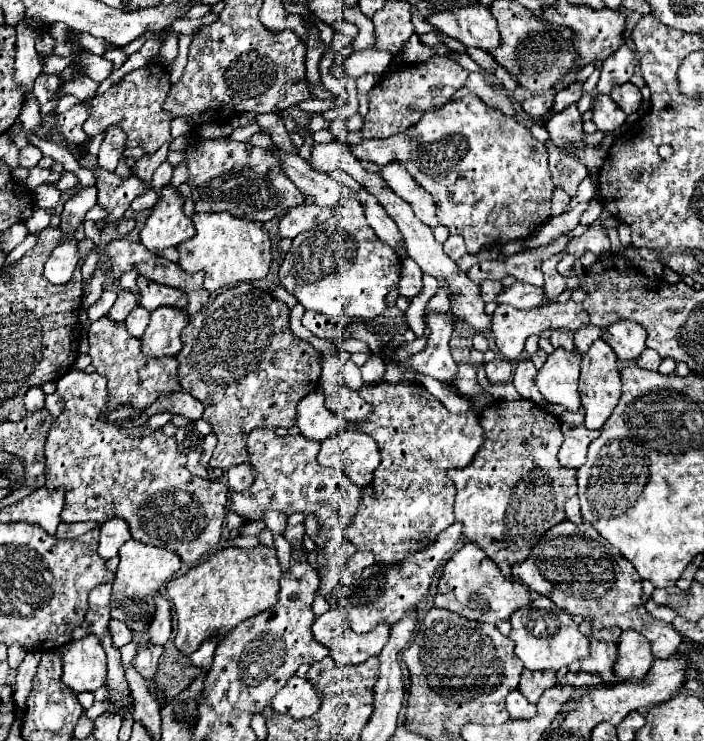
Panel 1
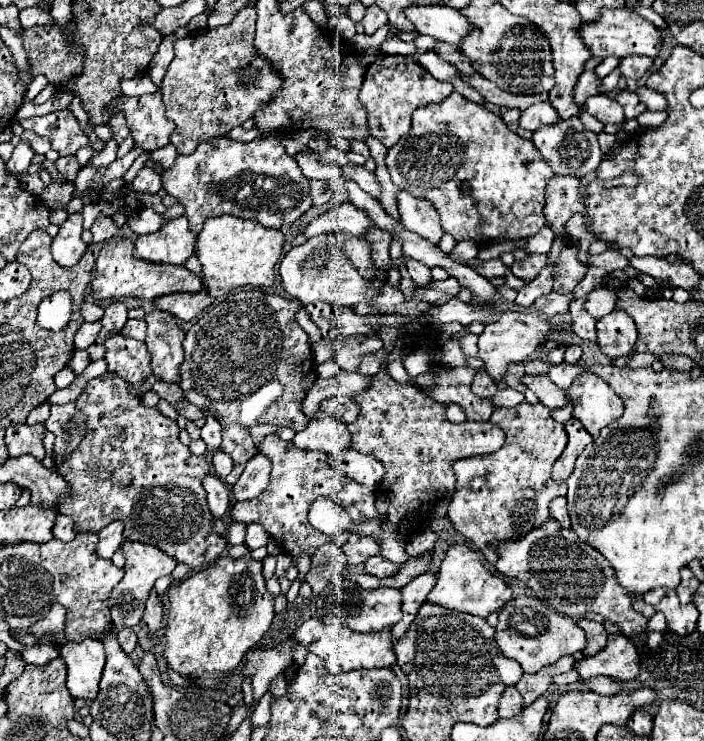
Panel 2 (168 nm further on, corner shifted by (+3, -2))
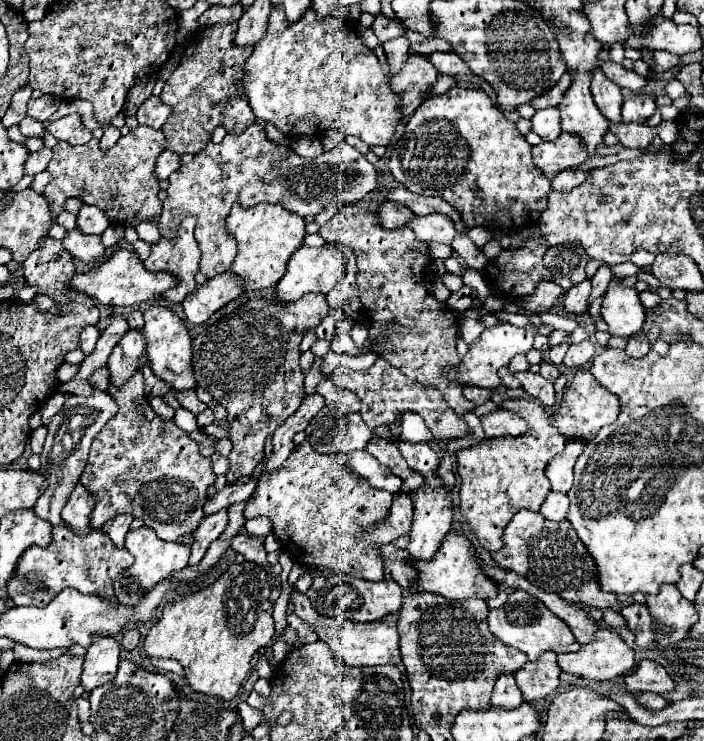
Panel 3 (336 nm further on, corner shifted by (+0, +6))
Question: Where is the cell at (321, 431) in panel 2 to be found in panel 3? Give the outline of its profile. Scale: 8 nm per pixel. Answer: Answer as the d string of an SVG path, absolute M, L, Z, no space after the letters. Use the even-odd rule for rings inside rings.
M322 407L306 427L306 441L318 453L346 453L364 449L372 439L370 427L358 413L338 413Z

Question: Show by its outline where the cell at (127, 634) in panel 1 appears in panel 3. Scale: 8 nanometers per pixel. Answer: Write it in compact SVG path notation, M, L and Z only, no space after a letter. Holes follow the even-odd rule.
M130 629L130 631L126 631L126 633L122 635L122 647L124 647L126 651L136 649L138 641L140 641L140 633L138 633L138 629Z

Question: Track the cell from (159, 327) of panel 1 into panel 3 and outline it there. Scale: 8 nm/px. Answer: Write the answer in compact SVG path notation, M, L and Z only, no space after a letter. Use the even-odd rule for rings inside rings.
M152 307L144 311L144 327L146 339L146 357L150 367L158 379L168 383L174 391L190 391L196 387L196 377L192 371L192 337L188 333L186 323L166 307Z

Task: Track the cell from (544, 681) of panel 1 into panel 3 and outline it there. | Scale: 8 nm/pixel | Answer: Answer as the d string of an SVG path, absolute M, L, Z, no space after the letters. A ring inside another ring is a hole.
M542 653L536 661L528 661L522 669L514 673L516 683L524 695L524 701L534 703L554 693L560 685L560 667L556 663L556 653Z

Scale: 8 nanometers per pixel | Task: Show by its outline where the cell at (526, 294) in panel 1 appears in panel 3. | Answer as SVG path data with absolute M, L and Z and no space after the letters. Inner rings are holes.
M586 279L586 281L582 281L578 287L572 287L570 291L566 291L564 295L562 295L562 305L564 305L564 309L568 311L568 313L584 313L584 311L588 311L588 297L590 297L590 291L592 291L592 285L590 285L590 281Z

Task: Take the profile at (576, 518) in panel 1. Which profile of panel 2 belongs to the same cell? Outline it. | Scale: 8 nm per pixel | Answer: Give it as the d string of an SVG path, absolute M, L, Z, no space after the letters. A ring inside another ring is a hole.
M557 497L557 499L551 503L551 517L557 519L563 527L571 527L569 513L567 513L567 499L565 499L565 497Z

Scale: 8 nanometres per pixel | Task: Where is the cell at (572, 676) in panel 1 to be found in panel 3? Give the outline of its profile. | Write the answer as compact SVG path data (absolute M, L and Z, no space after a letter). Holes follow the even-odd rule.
M644 659L636 665L636 669L626 675L624 679L626 689L630 693L642 693L642 691L654 691L654 693L668 693L676 689L676 683L668 675L668 671L650 659Z

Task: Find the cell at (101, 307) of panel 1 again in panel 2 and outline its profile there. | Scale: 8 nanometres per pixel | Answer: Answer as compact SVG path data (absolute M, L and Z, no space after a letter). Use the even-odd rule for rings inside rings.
M93 321L93 323L83 323L75 335L75 347L77 349L87 349L89 345L95 343L95 337L101 331L101 321Z

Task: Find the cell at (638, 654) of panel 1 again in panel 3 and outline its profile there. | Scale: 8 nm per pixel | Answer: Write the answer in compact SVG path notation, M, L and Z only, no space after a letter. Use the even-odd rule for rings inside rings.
M600 629L588 645L582 645L574 653L558 655L562 671L592 679L610 681L618 675L634 671L634 651L612 631Z

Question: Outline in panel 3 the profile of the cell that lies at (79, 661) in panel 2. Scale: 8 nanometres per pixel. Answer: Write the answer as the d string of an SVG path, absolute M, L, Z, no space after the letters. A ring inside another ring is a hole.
M94 637L84 657L82 687L90 693L92 689L112 681L120 663L120 643L114 637Z

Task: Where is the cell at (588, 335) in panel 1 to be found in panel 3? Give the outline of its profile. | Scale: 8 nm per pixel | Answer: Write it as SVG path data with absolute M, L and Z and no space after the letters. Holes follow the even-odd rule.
M586 339L578 345L572 343L564 357L564 365L566 367L586 367L594 359L594 355L596 355L596 345L590 339Z

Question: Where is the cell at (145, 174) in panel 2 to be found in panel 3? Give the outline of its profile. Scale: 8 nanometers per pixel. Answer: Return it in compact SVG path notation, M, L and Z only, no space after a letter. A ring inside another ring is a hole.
M164 151L158 157L158 167L156 167L158 179L168 179L176 169L180 169L180 155L172 151Z

